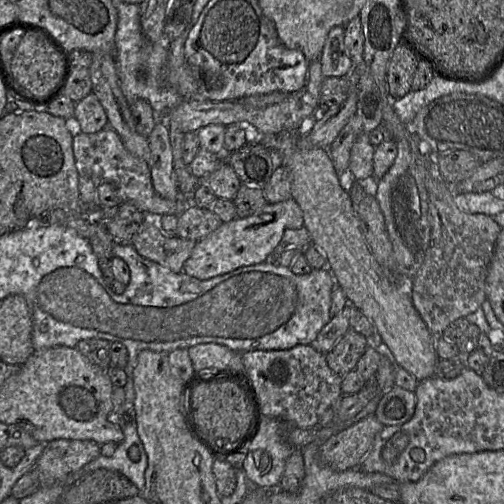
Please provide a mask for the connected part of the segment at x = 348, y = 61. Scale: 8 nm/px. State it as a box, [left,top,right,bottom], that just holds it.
[320,26,355,77]

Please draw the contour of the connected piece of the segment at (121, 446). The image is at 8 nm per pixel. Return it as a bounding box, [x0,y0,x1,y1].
[88,392,148,494]

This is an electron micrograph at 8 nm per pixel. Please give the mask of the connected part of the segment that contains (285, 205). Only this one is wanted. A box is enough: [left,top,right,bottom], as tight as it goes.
[183,199,304,280]

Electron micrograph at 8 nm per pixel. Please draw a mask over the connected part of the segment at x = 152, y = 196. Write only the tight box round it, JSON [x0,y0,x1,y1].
[72,127,193,218]

